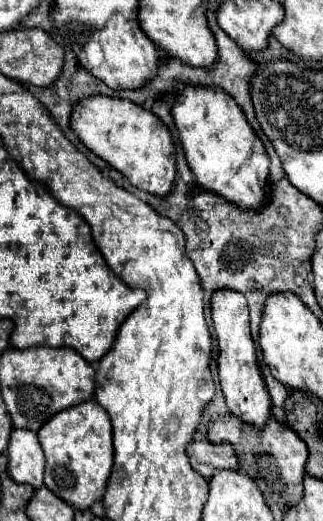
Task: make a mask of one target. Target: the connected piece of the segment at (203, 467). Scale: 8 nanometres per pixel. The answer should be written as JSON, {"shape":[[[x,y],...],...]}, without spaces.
{"shape":[[[194,440],[192,444],[188,444],[186,450],[192,468],[204,476],[210,478],[214,474],[214,470],[220,468],[228,468],[228,470],[238,470],[238,458],[236,452],[232,450],[230,444],[212,444],[208,440]]]}

